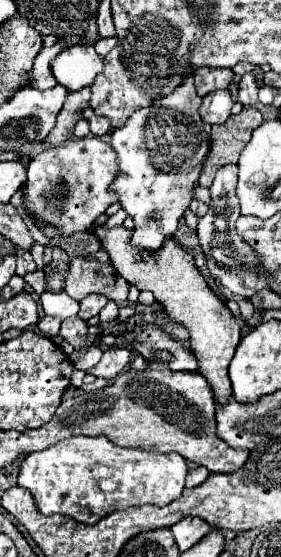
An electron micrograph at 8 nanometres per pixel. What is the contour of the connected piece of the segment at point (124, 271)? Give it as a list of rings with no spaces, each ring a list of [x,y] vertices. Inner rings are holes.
[[[99,225],[99,227],[91,227],[89,231],[101,241],[101,249],[109,255],[113,267],[129,285],[135,285],[139,291],[151,291],[157,303],[163,305],[167,319],[185,325],[185,329],[191,335],[191,349],[199,357],[199,373],[207,377],[207,381],[211,383],[215,401],[217,403],[227,401],[231,397],[231,381],[229,381],[227,367],[241,341],[241,323],[229,311],[229,307],[209,289],[203,275],[195,267],[193,255],[173,239],[165,241],[161,249],[157,249],[155,253],[147,249],[139,249],[131,245],[133,233],[131,229],[125,227],[109,229],[105,225]]]

